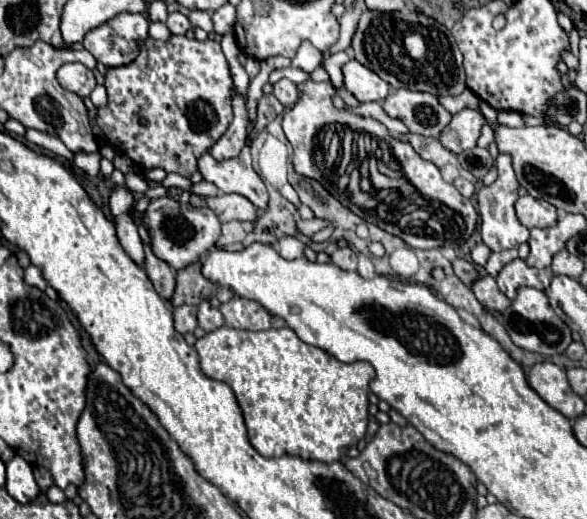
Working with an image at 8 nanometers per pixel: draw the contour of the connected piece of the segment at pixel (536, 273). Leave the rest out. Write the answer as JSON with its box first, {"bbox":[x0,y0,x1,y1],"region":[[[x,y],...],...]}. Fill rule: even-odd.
{"bbox":[496,259,550,299],"region":[[[514,259],[514,261],[510,261],[508,265],[502,267],[502,271],[496,277],[496,283],[498,283],[498,289],[508,299],[514,299],[516,289],[522,287],[522,285],[544,291],[550,285],[550,275],[544,269],[528,267],[522,259]]]}

